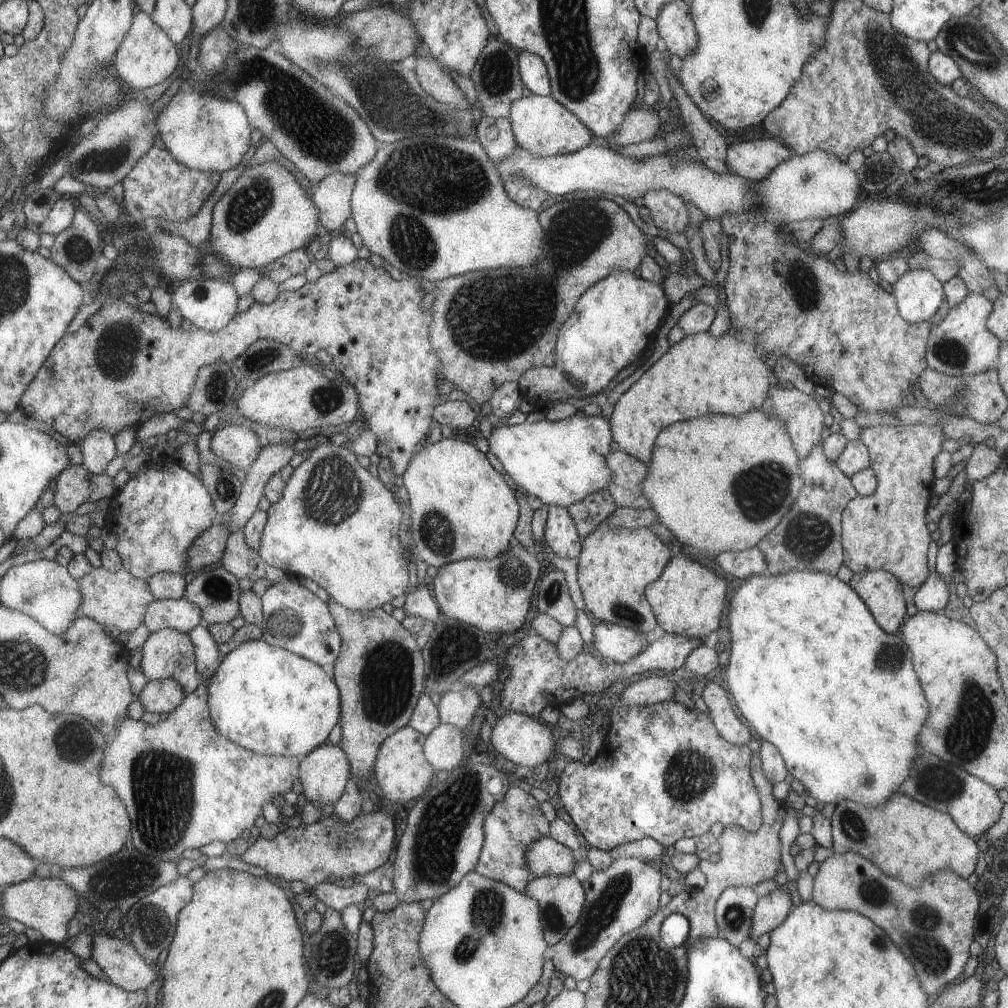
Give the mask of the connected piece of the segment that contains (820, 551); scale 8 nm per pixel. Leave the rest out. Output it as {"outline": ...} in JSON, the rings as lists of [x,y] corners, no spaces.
{"outline":[[[815,444],[798,468],[799,478],[803,480],[799,496],[774,530],[757,544],[767,564],[762,574],[773,576],[797,569],[835,576],[842,564],[841,512],[847,502],[857,496],[855,488],[851,486],[850,477],[825,458],[822,444]]]}

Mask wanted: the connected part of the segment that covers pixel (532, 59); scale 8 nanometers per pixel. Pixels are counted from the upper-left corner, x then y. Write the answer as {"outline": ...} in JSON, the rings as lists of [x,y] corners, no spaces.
{"outline":[[[519,51],[517,58],[521,82],[529,92],[532,95],[550,96],[549,75],[543,60],[527,51]]]}

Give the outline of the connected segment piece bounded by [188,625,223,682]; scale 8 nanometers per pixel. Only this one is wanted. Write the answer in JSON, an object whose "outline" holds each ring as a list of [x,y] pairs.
{"outline":[[[197,625],[189,630],[190,640],[194,645],[194,660],[198,676],[205,682],[213,678],[217,666],[221,664],[223,657],[217,653],[217,644],[209,631],[203,626]]]}

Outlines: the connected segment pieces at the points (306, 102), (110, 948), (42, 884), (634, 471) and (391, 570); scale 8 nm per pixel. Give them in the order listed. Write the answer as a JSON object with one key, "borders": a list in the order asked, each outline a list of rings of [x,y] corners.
{"borders":[[[[238,46],[223,60],[221,70],[191,81],[199,81],[205,95],[239,102],[251,128],[259,130],[263,140],[272,141],[311,186],[329,174],[356,173],[378,150],[366,122],[344,99],[269,47]]],[[[98,931],[93,937],[93,959],[97,965],[108,976],[108,980],[124,988],[126,991],[136,991],[144,989],[153,980],[157,980],[157,969],[152,963],[147,963],[135,950],[135,946],[130,939],[117,938],[111,934],[104,935]]],[[[31,877],[23,882],[5,887],[3,896],[3,908],[9,918],[18,920],[25,927],[34,928],[44,934],[44,940],[49,943],[61,945],[69,940],[69,920],[75,916],[79,906],[79,894],[61,878]]],[[[619,448],[607,454],[606,464],[611,470],[611,482],[607,484],[606,489],[611,494],[615,506],[639,510],[650,509],[647,498],[639,490],[639,482],[647,474],[646,464]]],[[[329,440],[313,448],[309,458],[291,473],[282,497],[267,508],[267,522],[261,533],[257,552],[263,562],[279,568],[288,577],[309,578],[316,582],[337,604],[351,610],[373,610],[405,592],[407,570],[399,544],[401,510],[391,492],[371,476],[350,450]]]]}

